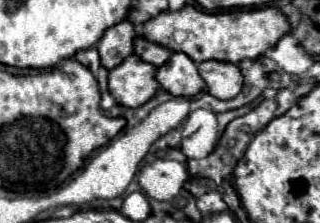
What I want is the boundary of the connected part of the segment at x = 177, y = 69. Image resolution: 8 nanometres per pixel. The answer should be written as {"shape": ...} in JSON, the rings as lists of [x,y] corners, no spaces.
{"shape":[[[171,53],[169,61],[157,69],[155,77],[165,91],[177,97],[193,97],[205,89],[197,65],[185,53]]]}

